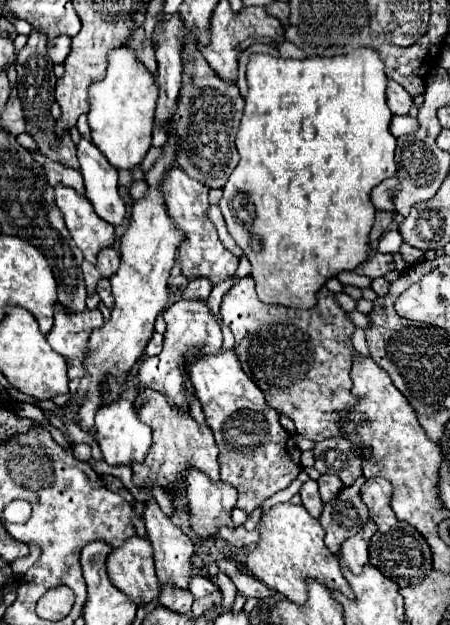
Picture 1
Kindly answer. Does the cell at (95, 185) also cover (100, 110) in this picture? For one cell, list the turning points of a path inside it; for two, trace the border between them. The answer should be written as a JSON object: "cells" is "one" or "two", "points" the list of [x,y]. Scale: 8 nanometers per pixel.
{"cells":"two","points":[[90,139],[107,157],[109,164],[118,171]]}

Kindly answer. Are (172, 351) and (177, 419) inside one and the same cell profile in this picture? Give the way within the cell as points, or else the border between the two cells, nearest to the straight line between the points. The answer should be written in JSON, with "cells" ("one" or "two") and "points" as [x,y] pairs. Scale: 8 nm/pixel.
{"cells":"two","points":[[140,386],[152,388],[156,391],[162,392],[165,396],[167,396],[168,401],[172,405],[179,405],[182,409],[190,409]]}

